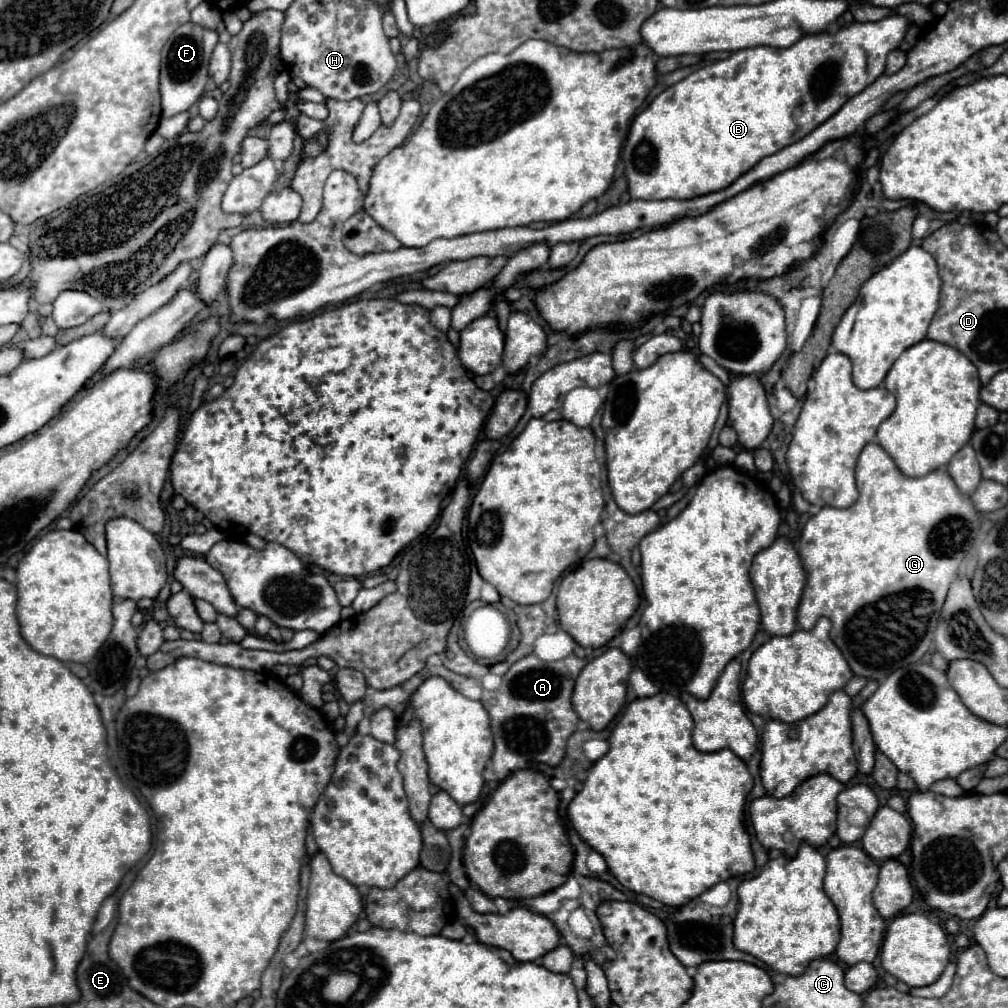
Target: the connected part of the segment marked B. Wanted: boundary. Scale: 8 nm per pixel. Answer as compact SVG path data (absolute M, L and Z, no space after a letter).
M888 16L884 20L878 22L854 22L846 28L842 28L836 34L808 34L804 38L800 38L794 46L790 48L772 48L772 46L756 46L756 48L748 48L748 50L738 50L732 53L730 58L720 60L700 68L696 72L692 72L688 78L680 80L678 84L670 86L668 90L664 90L660 96L654 98L654 102L642 110L632 126L630 126L630 134L628 140L624 142L622 148L622 160L624 160L624 172L626 172L626 180L628 180L628 192L634 200L666 200L666 198L674 198L674 200L690 200L690 198L698 198L704 194L712 194L712 192L720 192L724 188L728 188L732 182L736 182L742 174L746 174L748 170L752 170L762 158L772 156L776 152L780 152L782 148L798 142L800 138L804 138L806 134L810 134L814 128L818 128L820 124L824 124L830 116L834 116L852 96L860 94L862 90L866 90L872 82L876 82L878 76L884 74L884 66L886 66L886 56L890 50L896 50L898 44L902 42L904 34L906 34L906 18L904 16Z

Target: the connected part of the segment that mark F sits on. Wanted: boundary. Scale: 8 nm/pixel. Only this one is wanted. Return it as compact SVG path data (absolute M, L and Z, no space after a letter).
M182 24L166 42L162 50L162 70L160 70L160 94L162 94L162 116L170 118L178 112L186 112L204 92L208 80L208 62L214 46L218 44L218 30L204 28L198 24Z

